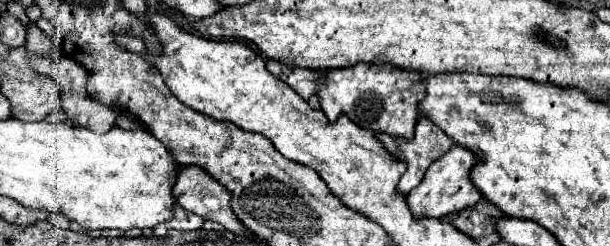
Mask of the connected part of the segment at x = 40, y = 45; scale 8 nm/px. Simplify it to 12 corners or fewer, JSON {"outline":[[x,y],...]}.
{"outline":[[26,26],[26,48],[48,54],[52,40],[36,26]]}

